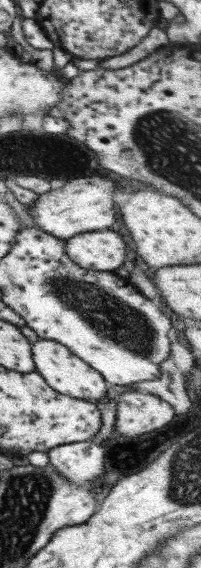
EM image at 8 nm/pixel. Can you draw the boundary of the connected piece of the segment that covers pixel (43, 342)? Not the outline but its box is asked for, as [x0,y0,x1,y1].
[32,339,107,402]

